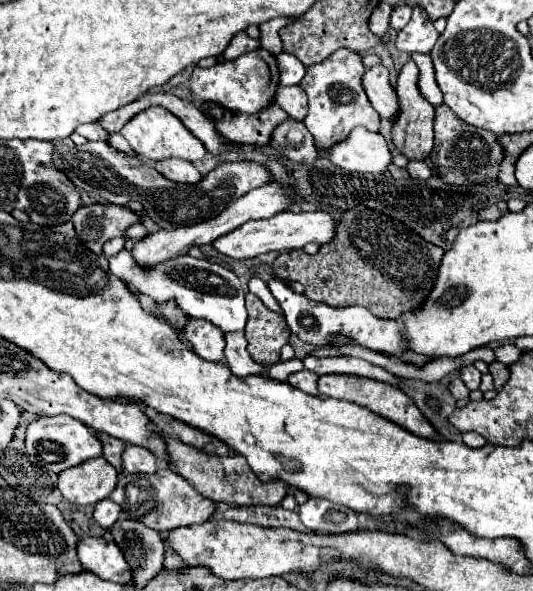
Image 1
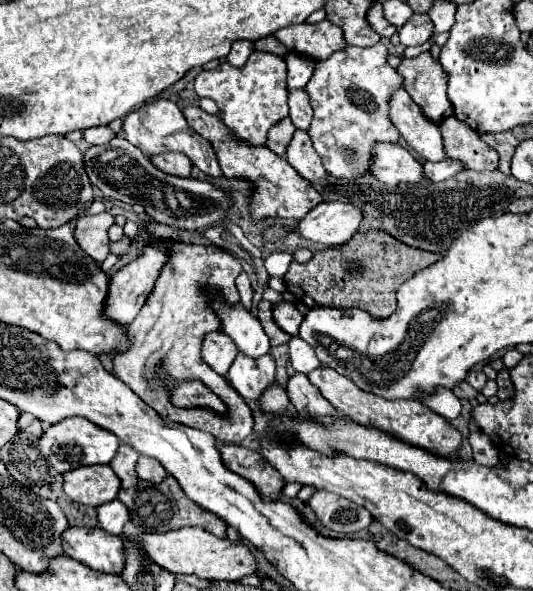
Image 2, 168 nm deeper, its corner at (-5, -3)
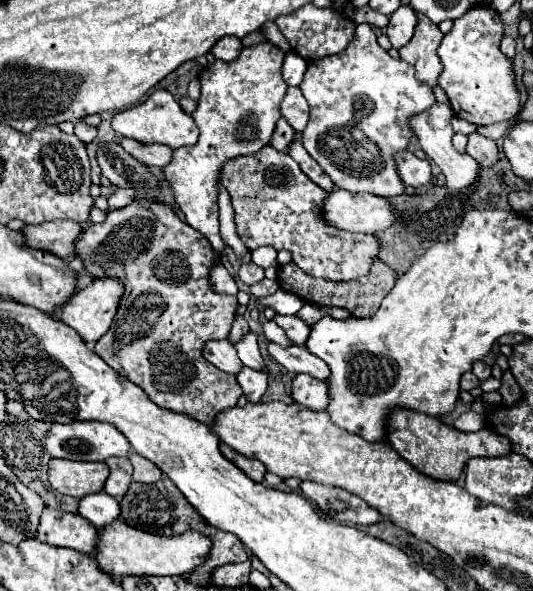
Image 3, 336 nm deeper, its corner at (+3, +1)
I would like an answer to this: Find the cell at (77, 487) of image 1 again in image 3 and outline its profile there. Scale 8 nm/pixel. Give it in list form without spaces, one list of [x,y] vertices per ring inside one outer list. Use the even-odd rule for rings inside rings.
[[[50,459],[48,463],[48,481],[50,485],[76,499],[82,499],[90,493],[100,493],[108,477],[108,465],[105,462],[64,461]]]

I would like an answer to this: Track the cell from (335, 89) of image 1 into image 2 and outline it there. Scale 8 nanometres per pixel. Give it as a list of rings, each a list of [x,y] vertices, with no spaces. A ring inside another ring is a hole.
[[[382,43],[372,47],[346,47],[318,61],[312,79],[306,85],[314,119],[308,135],[324,169],[338,179],[356,179],[370,171],[374,145],[380,141],[398,143],[400,133],[388,115],[392,93],[404,87],[402,75],[388,65],[388,49]]]

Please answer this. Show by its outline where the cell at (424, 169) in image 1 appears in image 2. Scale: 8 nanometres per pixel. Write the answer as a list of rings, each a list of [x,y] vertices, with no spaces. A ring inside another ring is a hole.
[[[446,159],[446,161],[424,163],[424,171],[426,171],[426,177],[432,179],[432,181],[445,181],[448,177],[453,177],[457,173],[460,173],[464,169],[462,161],[458,159]]]

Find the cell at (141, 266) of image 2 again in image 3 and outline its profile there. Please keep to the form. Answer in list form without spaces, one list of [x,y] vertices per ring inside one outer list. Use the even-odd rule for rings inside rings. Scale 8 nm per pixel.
[[[102,277],[102,279],[94,279],[86,289],[78,291],[64,307],[60,319],[70,325],[76,333],[80,333],[80,337],[88,343],[96,343],[98,337],[102,337],[106,333],[106,329],[112,325],[114,317],[116,317],[116,309],[120,307],[120,297],[124,295],[124,285],[118,277]]]

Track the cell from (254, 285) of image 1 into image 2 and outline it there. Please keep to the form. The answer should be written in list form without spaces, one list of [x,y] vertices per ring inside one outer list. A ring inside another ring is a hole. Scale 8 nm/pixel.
[[[280,301],[278,305],[274,305],[272,317],[274,317],[276,325],[278,325],[282,331],[286,331],[288,335],[292,335],[292,337],[298,335],[300,323],[304,321],[304,315],[302,315],[298,309],[294,309],[294,305],[288,303],[288,301]]]

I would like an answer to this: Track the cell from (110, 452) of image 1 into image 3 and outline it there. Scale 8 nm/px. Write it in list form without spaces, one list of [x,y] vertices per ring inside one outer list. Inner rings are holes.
[[[108,457],[106,465],[110,467],[110,477],[104,485],[104,491],[110,493],[116,499],[122,499],[128,491],[128,485],[132,481],[132,465],[126,457]]]

